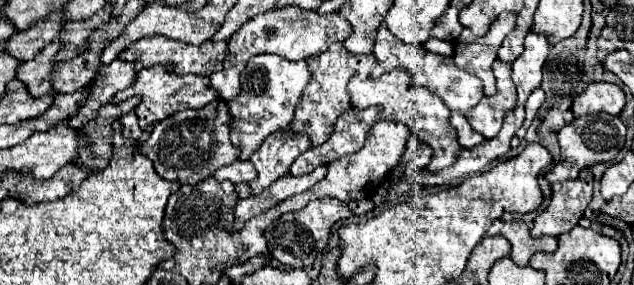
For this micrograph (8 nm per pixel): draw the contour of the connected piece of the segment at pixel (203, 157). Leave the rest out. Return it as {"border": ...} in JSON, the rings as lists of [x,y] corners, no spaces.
{"border":[[[216,100],[204,108],[188,108],[174,112],[168,120],[154,126],[150,138],[140,144],[140,152],[154,162],[156,172],[166,180],[180,180],[182,184],[198,184],[212,176],[218,168],[238,160],[240,148],[230,142],[230,108],[224,100]]]}

